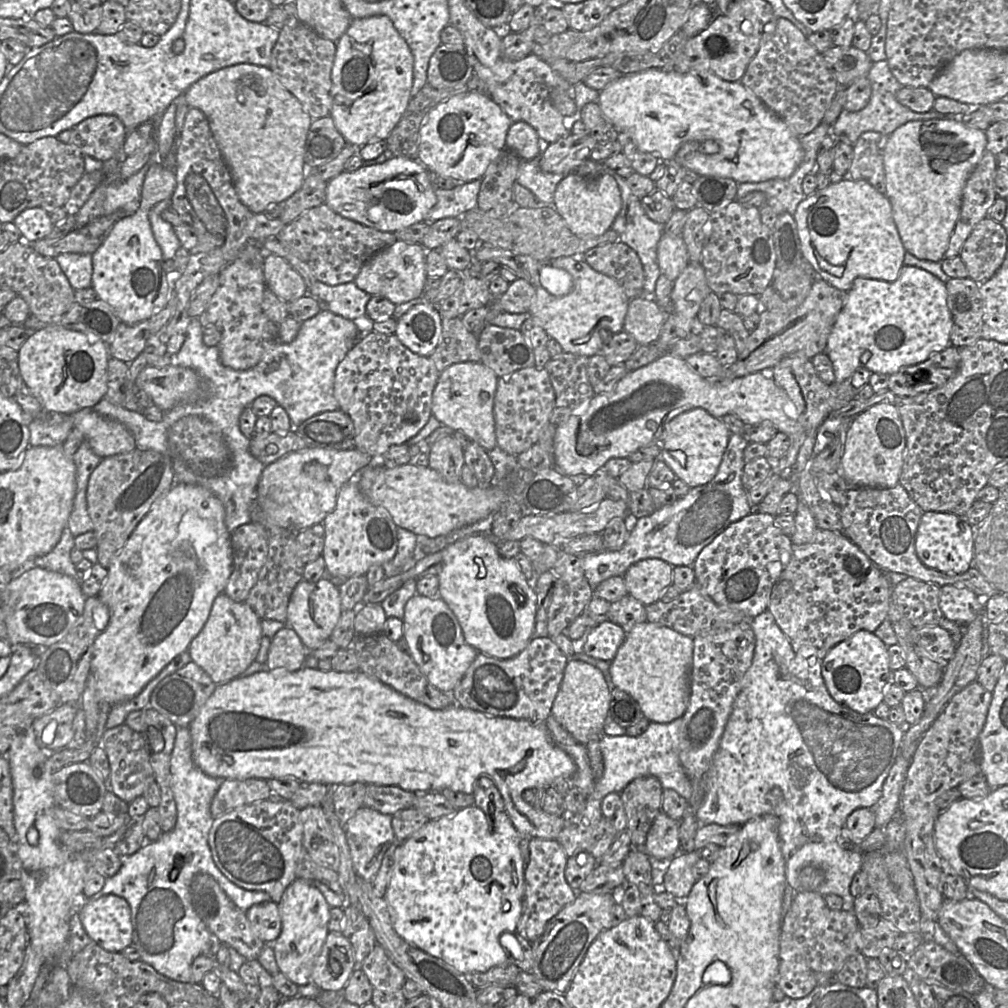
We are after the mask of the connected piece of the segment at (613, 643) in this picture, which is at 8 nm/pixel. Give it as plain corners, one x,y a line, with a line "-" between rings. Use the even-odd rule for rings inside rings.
603,621
584,637
583,652
593,658
611,661
625,640
623,628
610,621

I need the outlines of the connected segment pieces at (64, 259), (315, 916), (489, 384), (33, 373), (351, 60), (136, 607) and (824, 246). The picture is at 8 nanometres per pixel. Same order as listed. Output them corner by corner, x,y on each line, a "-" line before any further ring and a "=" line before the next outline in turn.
64,252
55,259
74,290
92,286
91,254
=
296,878
285,890
279,904
281,933
271,943
279,971
297,986
310,984
313,965
329,933
329,910
325,898
313,882
=
461,362
439,373
432,394
431,412
442,425
462,431
486,451
497,446
494,421
494,397
498,376
481,362
=
49,325
34,331
18,350
18,368
23,383
45,411
71,415
83,408
92,408
107,391
108,344
83,332
59,325
=
386,15
352,19
350,26
336,42
332,68
331,113
335,126
347,143
356,147
375,141
385,141
405,113
413,85
413,54
=
174,484
168,492
153,503
151,509
138,523
125,545
110,561
107,567
106,580
98,594
100,601
108,608
109,620
107,626
99,631
93,642
90,662
90,672
95,678
97,696
102,702
115,705
136,696
176,656
187,652
191,641
204,627
215,598
224,592
233,571
231,533
227,530
225,516
225,508
220,499
202,485
=
845,178
837,184
831,183
824,190
817,190
798,205
794,218
804,258
833,287
849,291
857,277
893,282
905,265
906,250
893,218
891,202
867,181

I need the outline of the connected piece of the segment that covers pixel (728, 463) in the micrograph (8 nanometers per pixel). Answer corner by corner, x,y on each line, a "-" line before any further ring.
731,433
721,464
714,478
708,483
690,488
689,492
674,503
656,509
651,515
637,519
629,537
623,547
617,551
603,550
583,555
584,577
589,585
595,589
602,581
613,577
623,577
626,570
634,563
648,558
664,560
675,566
691,566
701,550
711,543
714,538
724,531
731,523
740,520
751,513
753,505
749,499
749,491
742,483
745,466
744,450
749,442
741,435

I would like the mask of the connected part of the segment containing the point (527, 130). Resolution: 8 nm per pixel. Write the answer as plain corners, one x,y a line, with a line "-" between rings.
524,121
513,122
506,137
506,148
520,160
532,160
540,156
543,144
536,130

